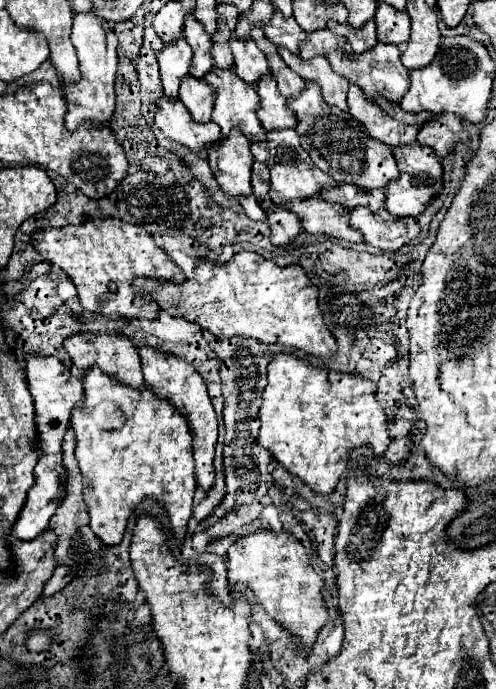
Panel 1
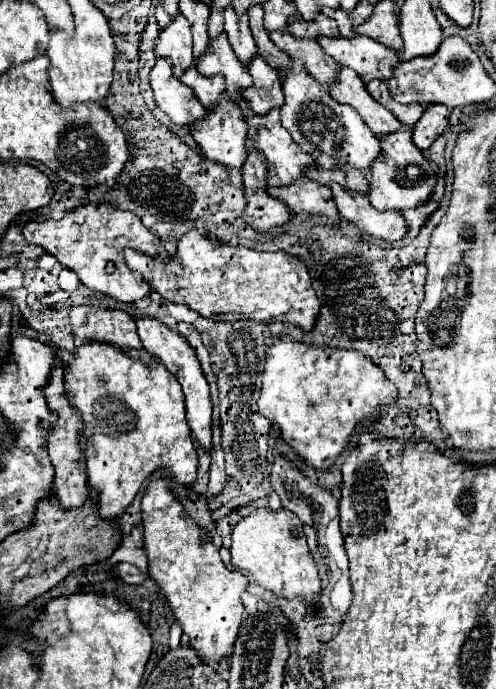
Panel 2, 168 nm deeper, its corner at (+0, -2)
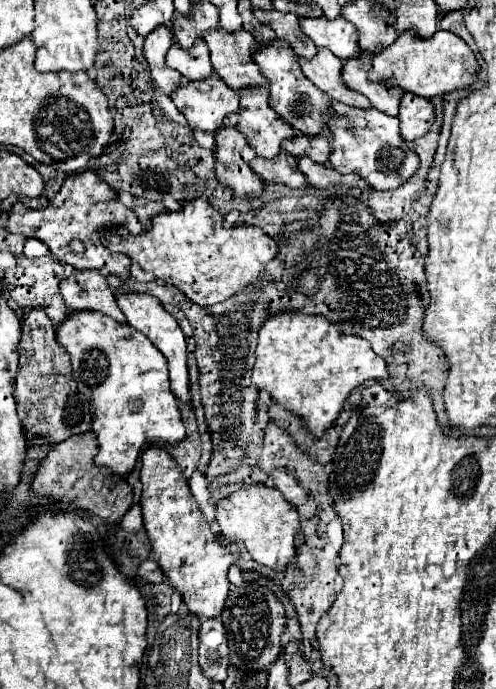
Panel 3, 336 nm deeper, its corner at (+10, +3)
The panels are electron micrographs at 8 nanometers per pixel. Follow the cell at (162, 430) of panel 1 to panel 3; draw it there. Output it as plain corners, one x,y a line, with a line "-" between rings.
79,311
67,315
67,321
63,321
63,325
57,329
57,341
71,355
73,379
77,381
79,391
89,399
93,407
91,433
97,437
99,449
99,453
95,455
97,467
107,467
113,475
125,479
133,471
145,447
177,445
185,439
185,427
179,415
177,399
169,389
167,361
163,353
159,353
159,349
143,333
139,333
129,325
121,325
101,313

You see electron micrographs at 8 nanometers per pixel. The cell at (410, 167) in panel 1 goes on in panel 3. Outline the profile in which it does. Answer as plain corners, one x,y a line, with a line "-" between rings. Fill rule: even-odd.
333,101
329,113
329,127
333,125
333,141
331,141
331,157
329,163
339,173
355,173
365,179
377,191
393,191
407,183
417,169
419,157
413,153
399,135
399,119
381,113
379,109
357,109
345,103
-
335,117
347,117
349,129
337,129
333,125

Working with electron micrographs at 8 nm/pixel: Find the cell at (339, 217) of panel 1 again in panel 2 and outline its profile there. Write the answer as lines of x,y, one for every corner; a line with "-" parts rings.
305,176
289,186
267,186
267,192
283,200
295,214
323,214
333,222
339,220
331,190

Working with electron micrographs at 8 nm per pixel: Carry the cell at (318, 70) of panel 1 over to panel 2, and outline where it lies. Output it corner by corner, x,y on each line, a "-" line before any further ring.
279,30
271,34
275,46
287,52
291,58
299,58
305,62
307,72
325,88
331,86
335,74
339,72
339,64
323,52
323,48
313,38
295,38
289,30

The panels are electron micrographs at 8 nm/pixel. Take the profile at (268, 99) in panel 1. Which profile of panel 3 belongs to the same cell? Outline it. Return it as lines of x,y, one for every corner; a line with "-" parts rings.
223,29
211,31
205,35
205,41
211,51
213,71
237,93
243,89
267,89
269,81
259,71
253,61
253,51
257,43
253,35
245,29
237,33
227,33

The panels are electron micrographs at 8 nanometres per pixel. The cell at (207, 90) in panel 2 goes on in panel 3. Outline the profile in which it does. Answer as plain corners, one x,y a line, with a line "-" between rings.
197,41
197,45
193,45
189,51
181,49
175,43
167,53
167,65
171,69
179,71
189,81
199,81
199,79
205,79
213,73
209,49
207,49
205,41

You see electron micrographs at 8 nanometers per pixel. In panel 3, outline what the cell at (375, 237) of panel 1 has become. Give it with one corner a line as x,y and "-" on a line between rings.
301,157
297,161
299,169
305,173
309,185
317,187
317,189
329,189
331,185
333,187
353,187
353,189
363,189
363,187
369,187
365,181
361,181
359,177
353,177
353,175
341,175
337,173
333,167
327,167
327,165
319,165
319,163
313,163
311,159
307,157

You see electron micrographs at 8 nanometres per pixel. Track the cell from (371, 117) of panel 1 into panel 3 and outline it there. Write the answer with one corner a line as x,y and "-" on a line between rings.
319,49
319,53
311,59
299,59
301,71
303,75
321,91
325,91
331,99
337,99
345,105
351,107
359,107
359,109
369,109
369,99
349,87
345,87
345,83
341,81
341,69
343,69
343,61
337,59
333,53
329,53
329,49

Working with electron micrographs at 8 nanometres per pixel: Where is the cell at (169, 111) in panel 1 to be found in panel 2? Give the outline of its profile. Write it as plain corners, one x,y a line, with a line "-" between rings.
157,58
157,64
151,70
151,88
155,92
157,106
175,124
189,126
193,120
203,118
203,106
195,98
195,92
173,76
169,58

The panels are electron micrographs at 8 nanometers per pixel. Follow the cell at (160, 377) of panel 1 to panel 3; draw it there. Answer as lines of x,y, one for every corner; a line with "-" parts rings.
117,293
117,305
119,309
125,313
127,323
131,327
135,327
137,331
141,331
167,359
169,363
169,375
171,375
171,391
175,393
175,397
185,403
191,405
191,397
189,397
189,371
187,371
187,343
185,343
185,335
181,331
181,327
177,325
177,321
163,309
161,301
149,295
137,295
137,293

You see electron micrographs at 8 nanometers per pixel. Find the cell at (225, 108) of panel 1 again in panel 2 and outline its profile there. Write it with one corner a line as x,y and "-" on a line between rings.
225,30
221,34
217,34
217,38
213,38
207,46
207,50
201,54
201,58
195,60
195,68
199,70
199,74
203,76
215,76
215,74
223,74
227,80
227,92
229,96
241,106
243,116
249,116
249,106
241,96
241,90
251,86
251,74
247,68
243,68
243,64
239,62
239,58
235,56

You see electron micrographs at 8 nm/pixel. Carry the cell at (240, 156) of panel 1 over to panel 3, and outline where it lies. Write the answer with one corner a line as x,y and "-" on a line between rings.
213,73
211,77
207,79
201,79
201,81
189,81
187,85
181,85
173,95
171,95
173,103
177,105
179,113
185,115
187,123
191,129
201,129
205,133
217,133
225,123
227,123
227,117
231,113
237,113
239,109
239,93
235,93
233,89
229,89
219,77
217,73

